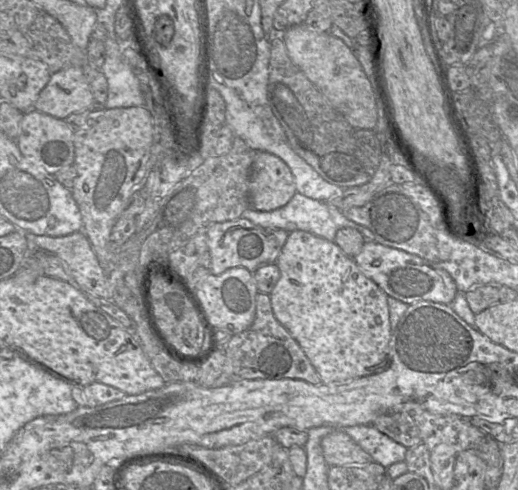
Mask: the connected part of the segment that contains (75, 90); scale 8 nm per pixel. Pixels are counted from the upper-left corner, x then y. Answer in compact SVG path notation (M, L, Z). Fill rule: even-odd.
M68 66L52 73L33 109L58 119L67 118L95 102L82 66Z

